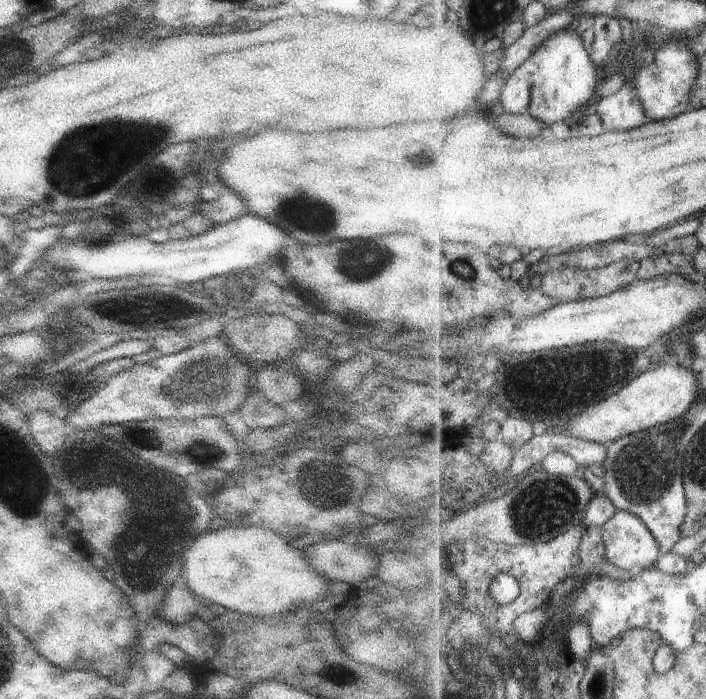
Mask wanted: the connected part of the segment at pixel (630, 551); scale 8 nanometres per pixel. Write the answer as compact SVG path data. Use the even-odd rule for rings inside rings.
M617 510L617 514L605 522L602 538L605 544L606 561L627 572L653 567L662 555L662 547L655 534L637 514L629 510Z

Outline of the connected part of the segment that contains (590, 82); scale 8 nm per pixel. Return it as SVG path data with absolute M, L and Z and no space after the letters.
M576 27L563 28L551 34L535 53L511 74L500 94L501 105L507 113L533 114L555 126L555 122L565 124L580 120L580 114L592 102L599 101L599 87L605 78L595 67L591 54L585 50L581 31Z

